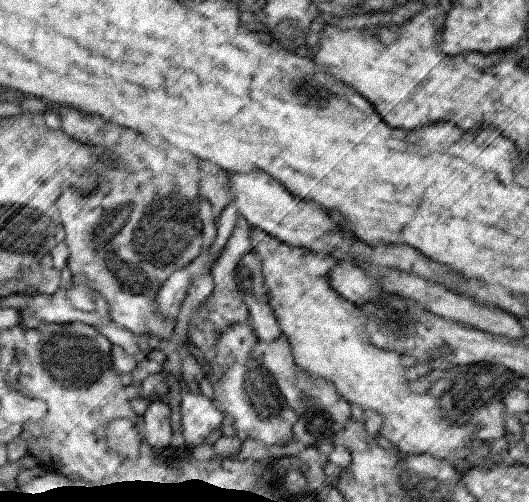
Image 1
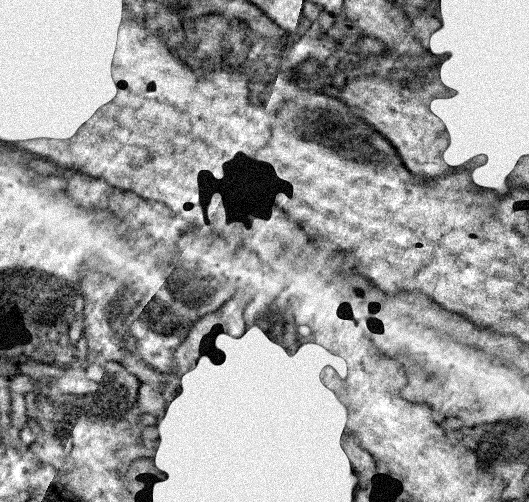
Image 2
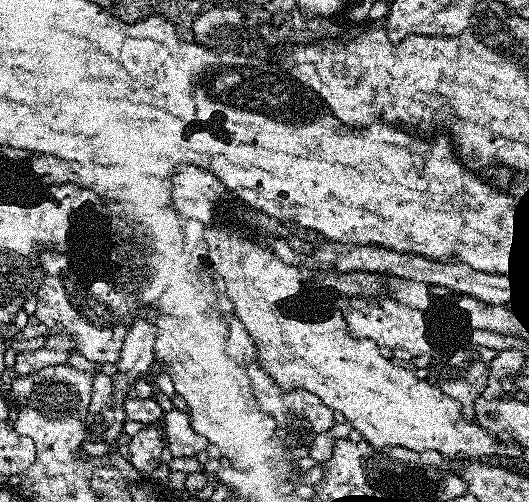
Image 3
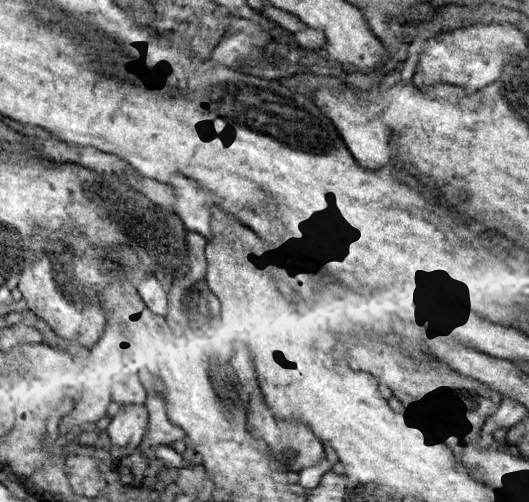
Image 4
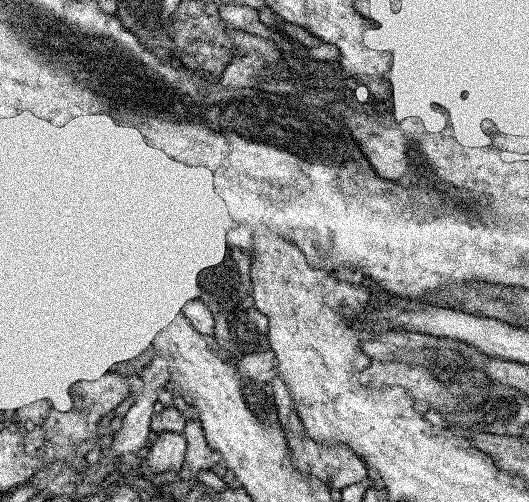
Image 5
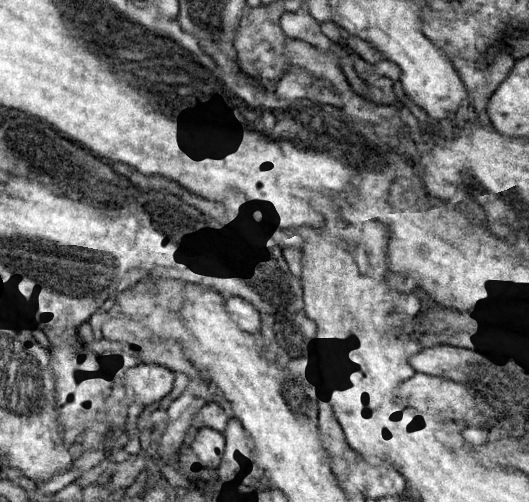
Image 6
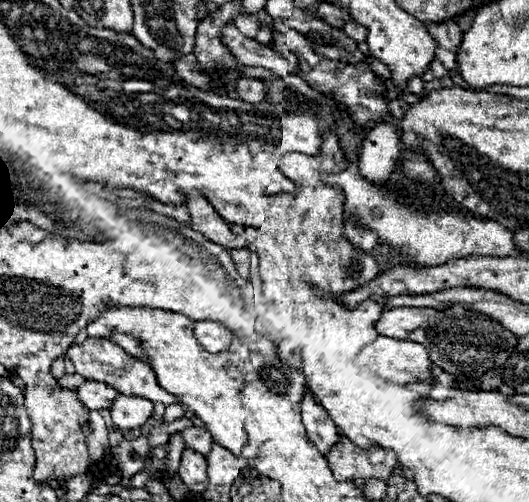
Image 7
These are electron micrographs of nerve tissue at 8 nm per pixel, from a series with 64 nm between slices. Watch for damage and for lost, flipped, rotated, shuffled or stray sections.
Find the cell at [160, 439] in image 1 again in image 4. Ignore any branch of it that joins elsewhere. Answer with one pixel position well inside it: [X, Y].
[127, 430]

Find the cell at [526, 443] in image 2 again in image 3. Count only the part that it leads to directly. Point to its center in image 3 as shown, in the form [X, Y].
[464, 370]

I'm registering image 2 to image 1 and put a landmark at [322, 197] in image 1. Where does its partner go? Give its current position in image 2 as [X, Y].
[338, 237]

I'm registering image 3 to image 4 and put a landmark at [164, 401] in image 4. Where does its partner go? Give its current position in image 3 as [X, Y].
[180, 412]

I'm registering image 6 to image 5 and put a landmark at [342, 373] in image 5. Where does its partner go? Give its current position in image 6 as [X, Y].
[386, 382]

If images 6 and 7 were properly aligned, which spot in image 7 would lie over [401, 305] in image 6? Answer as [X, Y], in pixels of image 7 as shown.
[359, 269]

